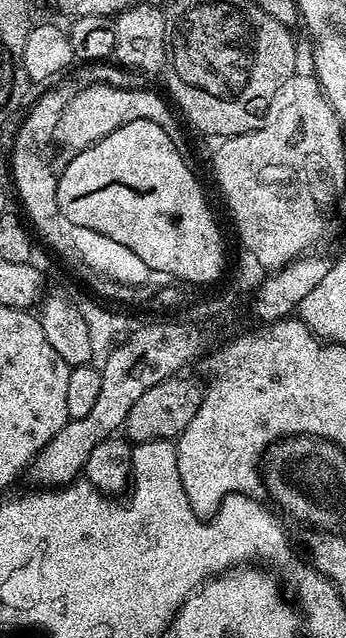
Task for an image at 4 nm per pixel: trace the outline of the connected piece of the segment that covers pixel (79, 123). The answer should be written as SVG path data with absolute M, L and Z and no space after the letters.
M91 84L72 92L60 116L60 123L57 123L56 133L61 135L61 143L69 143L69 147L87 149L91 144L98 143L103 137L107 137L107 133L115 133L115 129L131 121L151 121L177 141L180 140L182 124L174 108L168 102L166 103L153 92L153 89L140 91L139 89L109 88L103 84Z

